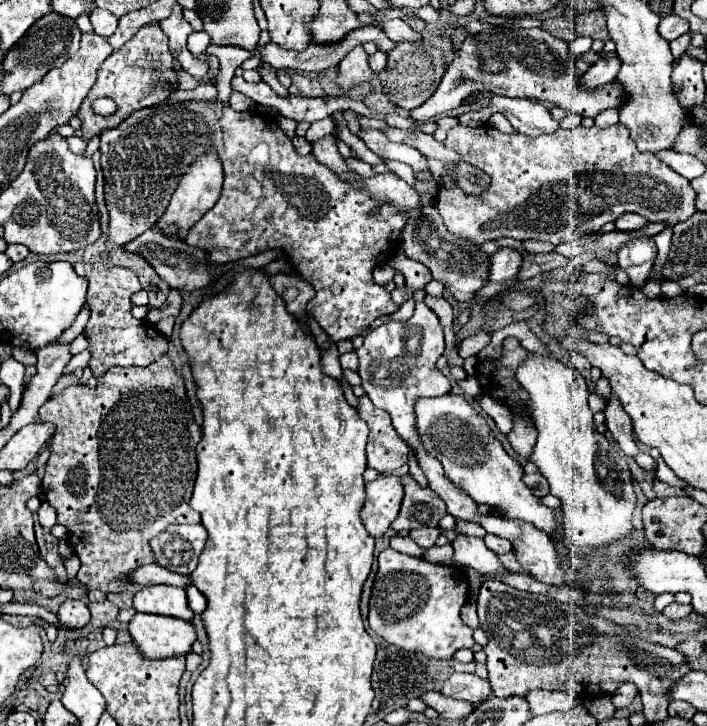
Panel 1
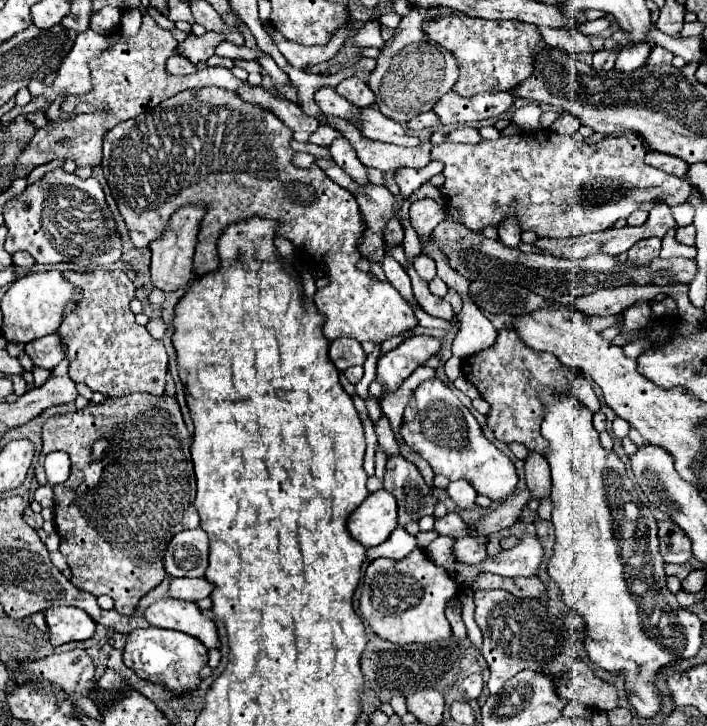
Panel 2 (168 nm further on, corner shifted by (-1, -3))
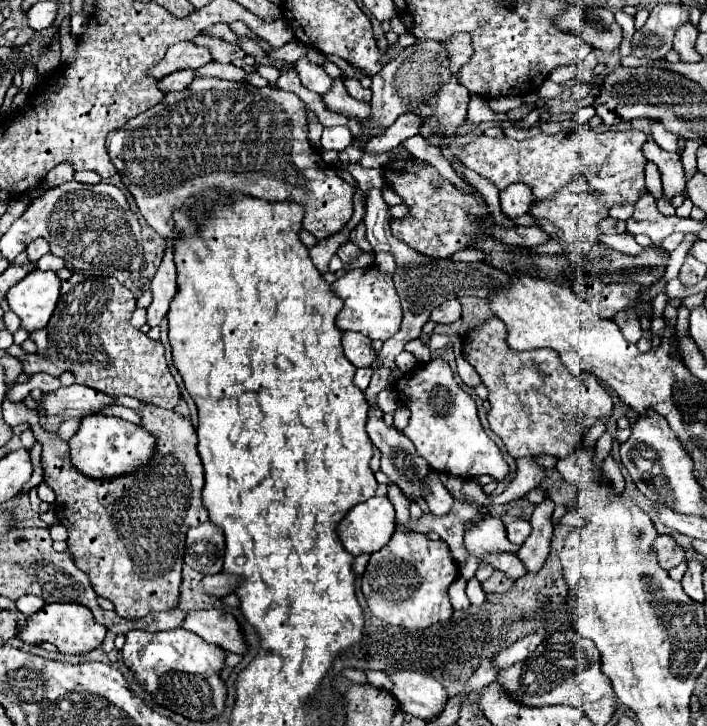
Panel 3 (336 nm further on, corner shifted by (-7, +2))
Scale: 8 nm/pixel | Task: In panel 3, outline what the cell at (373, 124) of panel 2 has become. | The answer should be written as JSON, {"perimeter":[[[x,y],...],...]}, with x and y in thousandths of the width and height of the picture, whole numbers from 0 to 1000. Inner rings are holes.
{"perimeter":[[[481,106],[472,109],[467,125],[458,128],[455,136],[458,136],[458,142],[467,153],[484,156],[484,158],[489,158],[495,164],[504,164],[504,167],[515,167],[515,161],[521,161],[521,156],[523,156],[523,145],[515,145],[515,142],[509,142],[501,134],[492,131]]]}

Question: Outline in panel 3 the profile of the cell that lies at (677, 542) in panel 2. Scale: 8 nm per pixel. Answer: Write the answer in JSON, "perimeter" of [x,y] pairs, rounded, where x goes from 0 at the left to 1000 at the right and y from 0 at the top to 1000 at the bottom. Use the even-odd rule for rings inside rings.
{"perimeter":[[[928,740],[928,745],[922,748],[922,762],[931,770],[931,778],[942,787],[948,787],[950,781],[956,781],[959,775],[967,773],[967,762],[962,762],[962,751],[956,745],[950,745],[948,740]]]}

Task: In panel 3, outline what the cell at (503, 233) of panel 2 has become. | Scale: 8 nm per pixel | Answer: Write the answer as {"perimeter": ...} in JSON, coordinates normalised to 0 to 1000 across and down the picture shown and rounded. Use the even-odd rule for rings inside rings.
{"perimeter":[[[724,252],[707,263],[707,282],[719,299],[741,296],[752,282],[752,260],[741,252]]]}

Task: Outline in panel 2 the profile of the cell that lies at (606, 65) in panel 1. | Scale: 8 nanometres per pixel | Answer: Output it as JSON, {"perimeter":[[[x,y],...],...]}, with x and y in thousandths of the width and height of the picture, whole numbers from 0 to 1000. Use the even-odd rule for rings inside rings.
{"perimeter":[[[885,63],[874,80],[871,80],[871,88],[868,94],[880,102],[885,99],[894,99],[894,96],[902,95],[914,83],[914,63]]]}

